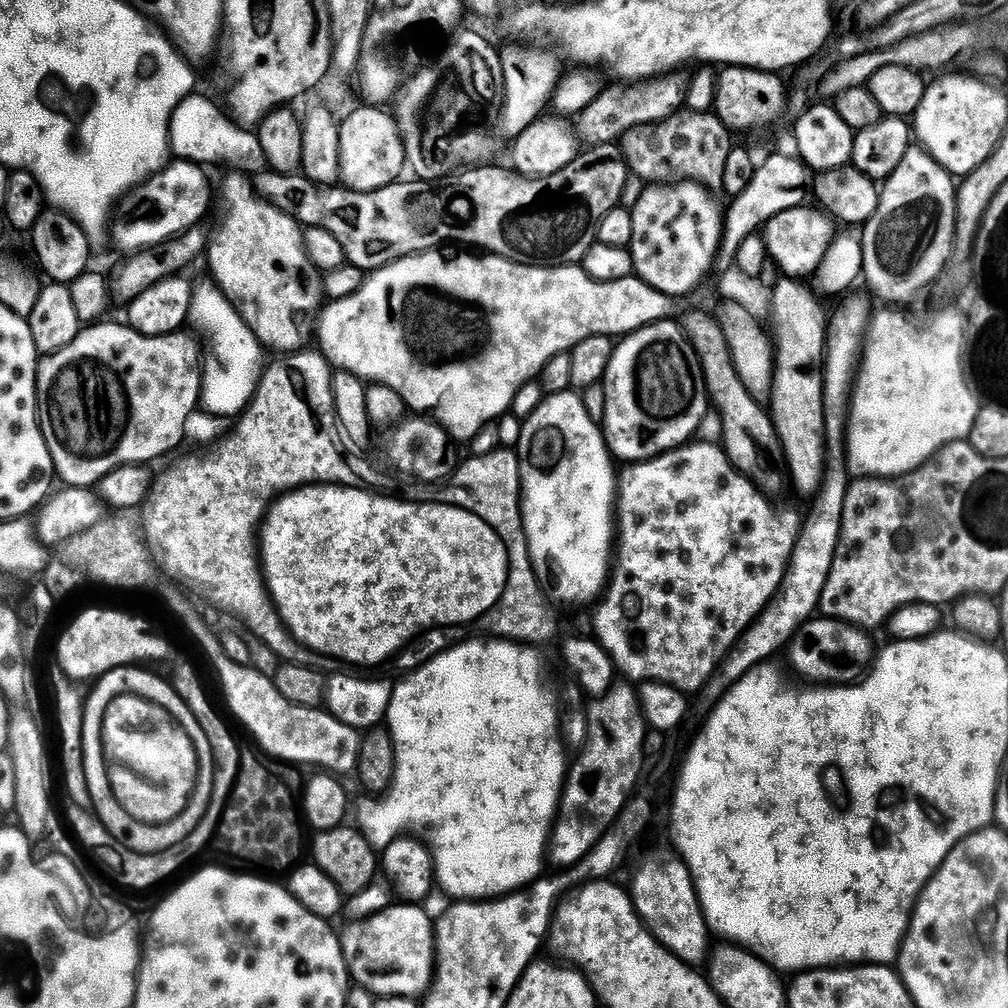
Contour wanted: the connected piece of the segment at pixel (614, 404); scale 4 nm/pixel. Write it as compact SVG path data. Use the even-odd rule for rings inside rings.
M666 319L659 324L646 324L637 332L628 333L612 349L612 357L602 381L606 394L602 431L608 450L617 461L643 462L689 443L699 433L700 423L709 413L709 403L702 395L700 359L692 349L691 342L684 337L683 327L679 323L672 323L671 319Z

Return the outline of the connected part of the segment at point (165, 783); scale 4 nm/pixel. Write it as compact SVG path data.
M126 682L108 700L98 720L100 720L98 722L98 752L102 762L102 774L120 810L134 824L146 830L168 828L170 824L178 822L196 802L202 788L202 774L204 774L204 766L202 766L204 760L202 760L200 748L194 736L190 734L190 730L186 728L186 724L168 706L160 704L156 698L144 696L142 690L130 688Z

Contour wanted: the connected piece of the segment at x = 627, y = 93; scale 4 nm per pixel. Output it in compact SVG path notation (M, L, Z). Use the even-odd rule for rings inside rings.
M662 74L648 79L635 81L624 90L605 87L599 97L584 109L576 120L579 139L592 146L596 144L617 143L627 131L634 127L643 127L658 123L677 112L686 98L686 84L676 74Z

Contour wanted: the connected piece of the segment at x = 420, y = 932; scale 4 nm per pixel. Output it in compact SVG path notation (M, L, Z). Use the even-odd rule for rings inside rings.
M396 902L396 905L385 907L383 910L377 911L375 916L368 917L363 923L356 922L351 925L352 929L348 933L343 933L342 943L344 946L344 958L348 965L348 970L351 979L355 981L361 988L367 988L369 992L377 997L383 998L386 996L406 996L409 998L420 998L431 989L434 983L434 973L436 971L436 933L434 931L433 917L428 917L426 913L412 902Z

